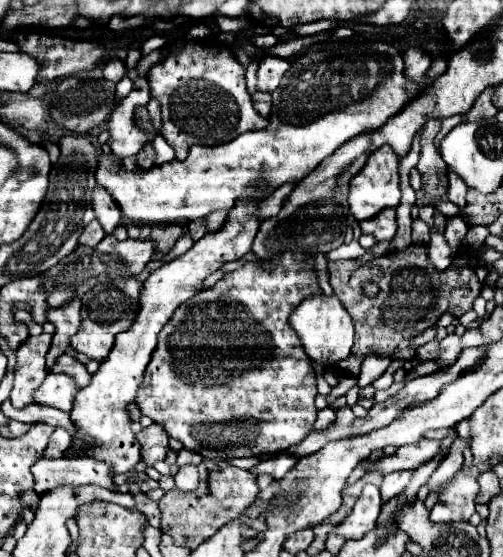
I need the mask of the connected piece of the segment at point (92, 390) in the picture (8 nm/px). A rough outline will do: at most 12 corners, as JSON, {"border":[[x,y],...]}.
{"border":[[257,202],[155,270],[139,312],[117,334],[71,420],[99,446],[81,450],[137,466],[135,400],[159,330],[225,262],[251,250]]}

